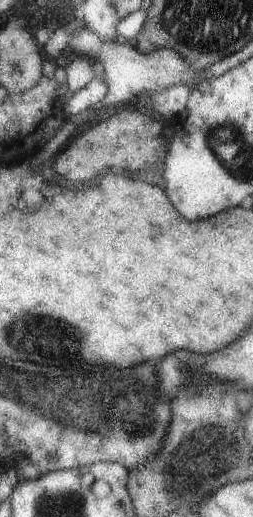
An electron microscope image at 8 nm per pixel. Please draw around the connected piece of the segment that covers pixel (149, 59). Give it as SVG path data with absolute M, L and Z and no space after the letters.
M88 27L77 30L71 37L69 46L74 54L92 57L104 66L104 79L109 85L108 95L101 101L100 105L120 105L120 107L133 103L136 96L143 92L163 92L172 86L196 82L205 77L204 68L192 65L181 53L172 48L162 48L152 53L142 53L137 46L130 46L124 40L107 42Z

